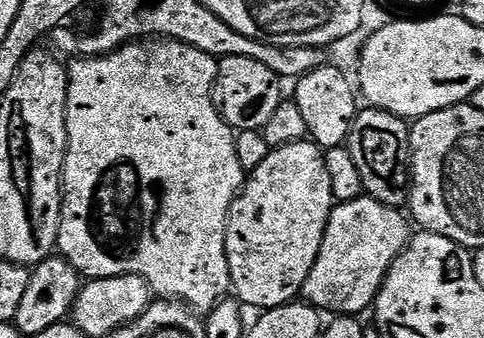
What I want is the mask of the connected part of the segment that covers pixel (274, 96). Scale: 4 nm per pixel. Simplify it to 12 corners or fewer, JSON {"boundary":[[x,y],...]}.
{"boundary":[[248,57],[219,61],[211,98],[232,130],[261,131],[285,93]]}

